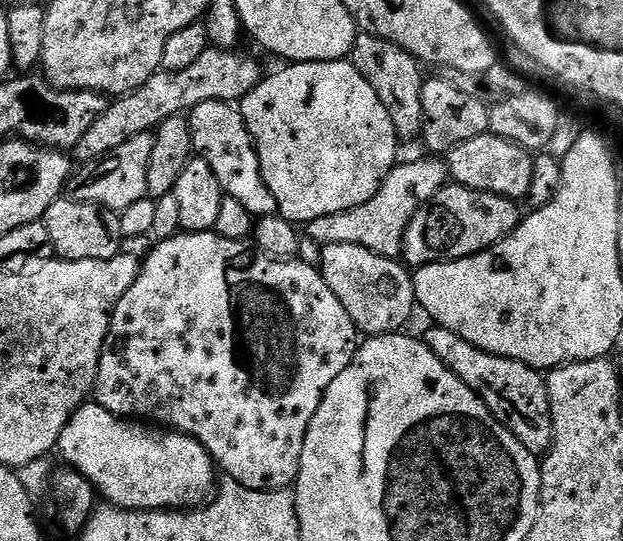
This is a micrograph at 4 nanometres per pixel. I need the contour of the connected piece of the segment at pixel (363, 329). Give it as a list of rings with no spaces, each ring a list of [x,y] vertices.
[[[330,244],[319,252],[320,275],[326,280],[326,284],[330,284],[330,292],[334,292],[338,300],[342,300],[342,308],[346,308],[346,313],[350,315],[350,320],[354,320],[361,335],[394,334],[407,327],[404,325],[411,320],[412,309],[415,311],[418,306],[416,289],[412,283],[413,275],[397,259],[378,256],[378,252],[370,252],[370,248],[362,248],[358,244]]]

